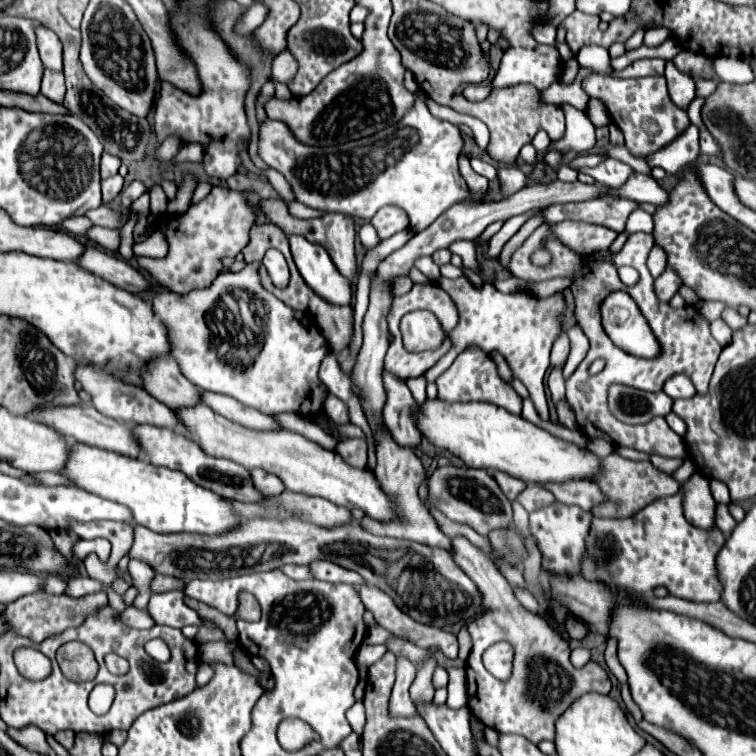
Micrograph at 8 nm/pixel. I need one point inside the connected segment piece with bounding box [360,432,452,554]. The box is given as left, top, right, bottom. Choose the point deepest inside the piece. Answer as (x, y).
(399, 472)

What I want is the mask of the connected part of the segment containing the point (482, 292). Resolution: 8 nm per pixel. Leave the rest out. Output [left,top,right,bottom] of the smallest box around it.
[424,276,566,420]

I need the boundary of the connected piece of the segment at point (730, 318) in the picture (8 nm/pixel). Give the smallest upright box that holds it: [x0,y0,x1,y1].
[722,308,746,330]

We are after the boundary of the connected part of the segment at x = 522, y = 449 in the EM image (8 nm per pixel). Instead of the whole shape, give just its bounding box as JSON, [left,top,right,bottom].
[416,398,600,482]

